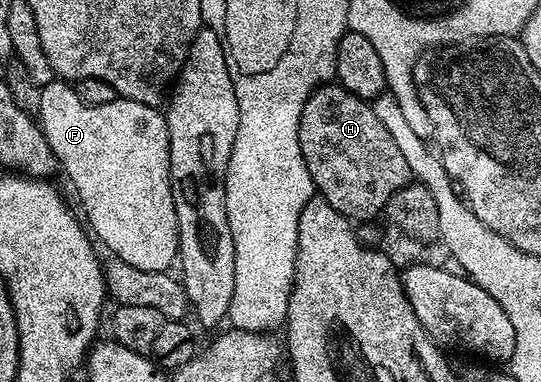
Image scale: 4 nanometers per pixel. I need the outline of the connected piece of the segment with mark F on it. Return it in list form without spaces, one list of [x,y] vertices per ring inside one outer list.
[[[57,78],[40,89],[38,123],[46,134],[46,142],[50,142],[50,150],[54,150],[59,171],[68,175],[84,207],[83,219],[91,235],[97,241],[100,239],[117,260],[130,262],[130,266],[138,266],[140,270],[169,271],[177,259],[180,243],[178,218],[168,191],[168,121],[165,113],[151,104],[123,98],[106,106],[83,104],[75,87]]]

